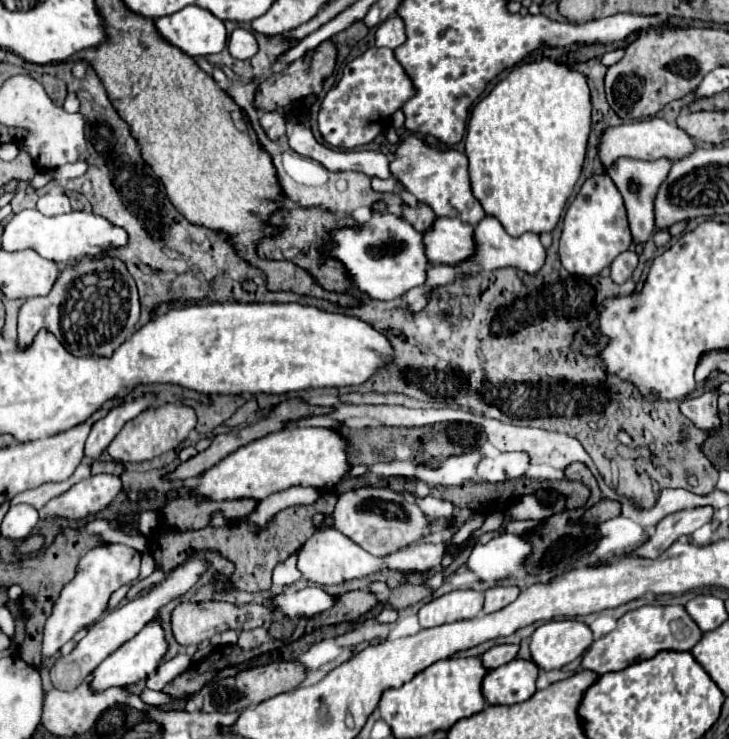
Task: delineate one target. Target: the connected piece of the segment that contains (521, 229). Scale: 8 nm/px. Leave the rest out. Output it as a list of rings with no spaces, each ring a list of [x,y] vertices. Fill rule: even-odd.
[[[541,56],[535,62],[521,62],[505,80],[479,104],[475,104],[465,138],[465,154],[469,158],[469,176],[475,198],[483,210],[495,216],[507,234],[521,236],[525,232],[551,232],[573,192],[585,162],[587,140],[591,132],[591,90],[587,76],[569,68],[551,56]]]

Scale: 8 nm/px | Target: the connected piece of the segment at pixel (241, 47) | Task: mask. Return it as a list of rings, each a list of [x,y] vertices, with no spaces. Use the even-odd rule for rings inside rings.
[[[237,28],[229,36],[227,48],[229,48],[233,58],[245,60],[245,58],[249,58],[249,56],[253,56],[257,52],[257,40],[255,40],[255,36],[251,32],[247,32],[243,28]]]

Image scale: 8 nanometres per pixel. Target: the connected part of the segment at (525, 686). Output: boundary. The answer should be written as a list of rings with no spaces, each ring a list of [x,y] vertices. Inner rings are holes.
[[[511,660],[483,678],[483,696],[487,704],[511,706],[525,702],[535,694],[535,680],[539,668],[531,660]]]

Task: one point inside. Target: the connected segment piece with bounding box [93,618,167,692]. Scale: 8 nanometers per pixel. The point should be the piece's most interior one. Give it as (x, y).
(136, 659)

